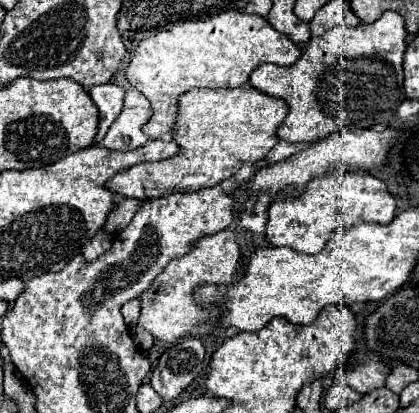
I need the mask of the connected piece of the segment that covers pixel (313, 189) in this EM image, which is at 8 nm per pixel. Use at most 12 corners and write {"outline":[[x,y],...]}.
{"outline":[[335,173],[269,207],[267,239],[319,253],[339,227],[389,223],[395,197]]}

